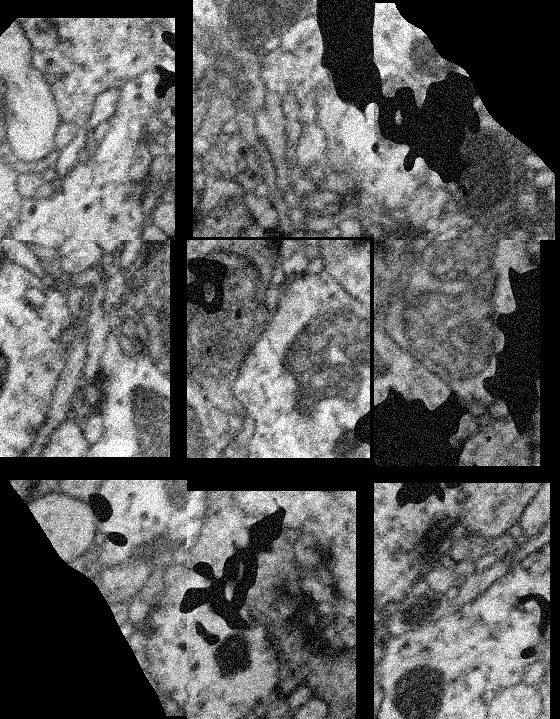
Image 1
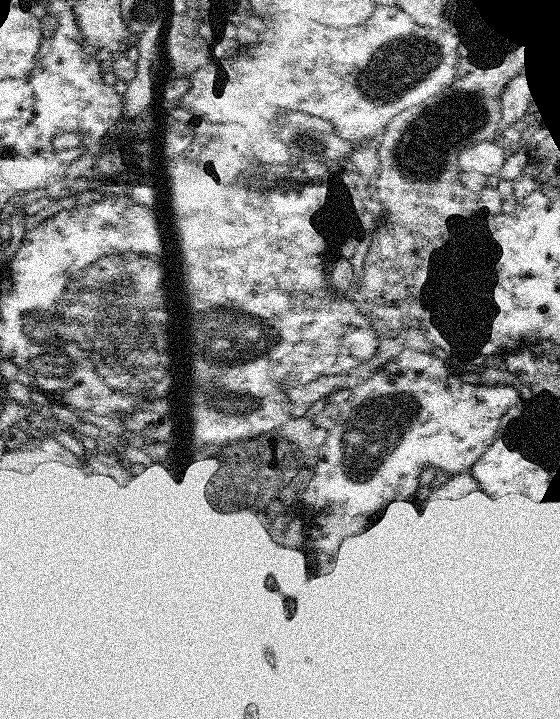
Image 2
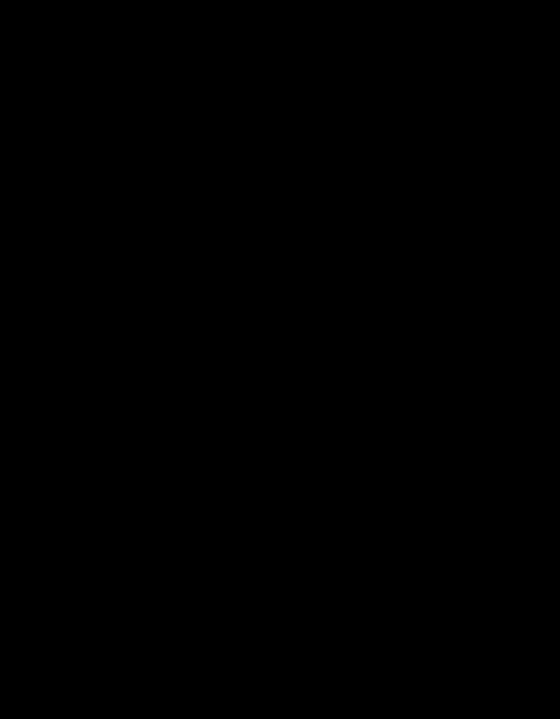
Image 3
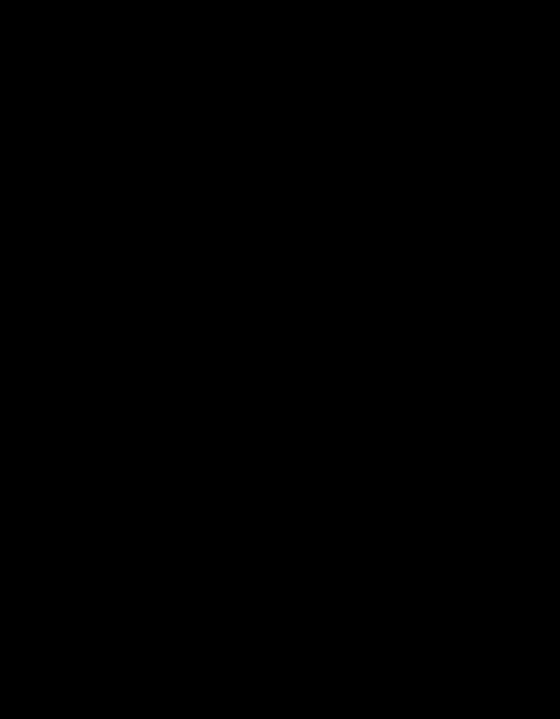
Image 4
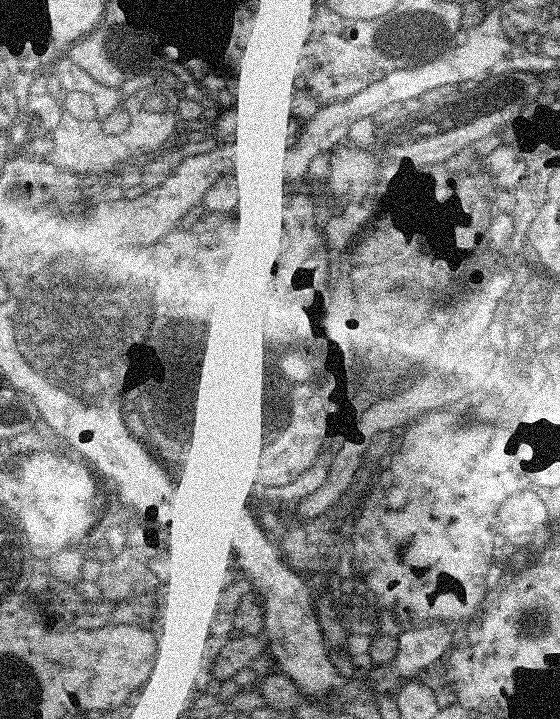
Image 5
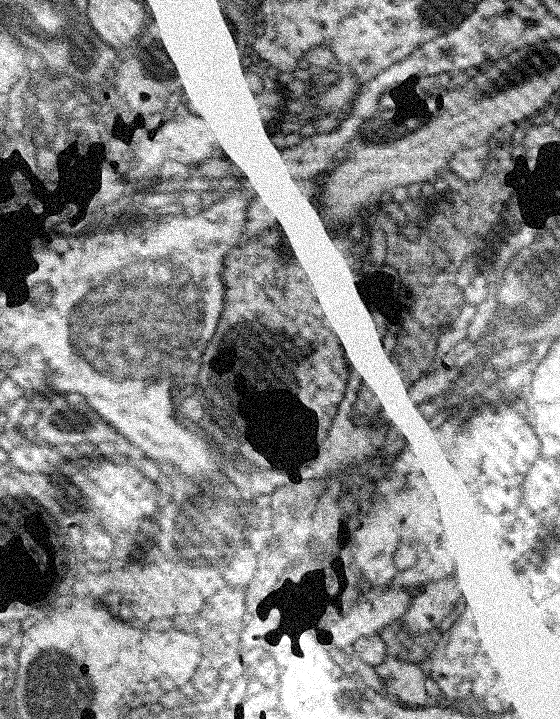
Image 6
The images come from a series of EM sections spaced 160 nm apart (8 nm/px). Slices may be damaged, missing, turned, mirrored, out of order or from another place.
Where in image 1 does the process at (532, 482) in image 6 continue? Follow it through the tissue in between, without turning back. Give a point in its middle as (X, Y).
(65, 448)

